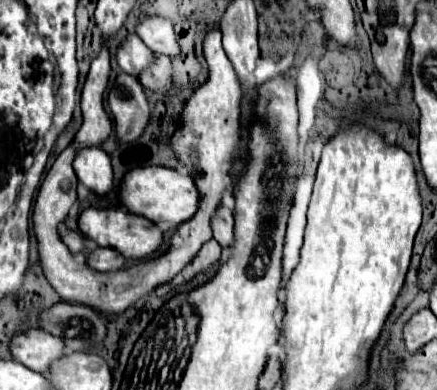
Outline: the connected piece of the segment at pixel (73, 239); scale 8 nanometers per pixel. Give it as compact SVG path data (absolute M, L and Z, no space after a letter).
M62 227L62 229L60 229L60 235L62 235L64 243L68 243L68 247L70 247L70 251L72 251L74 255L84 251L84 237L82 237L80 233L76 233L76 231L68 229L68 227Z

